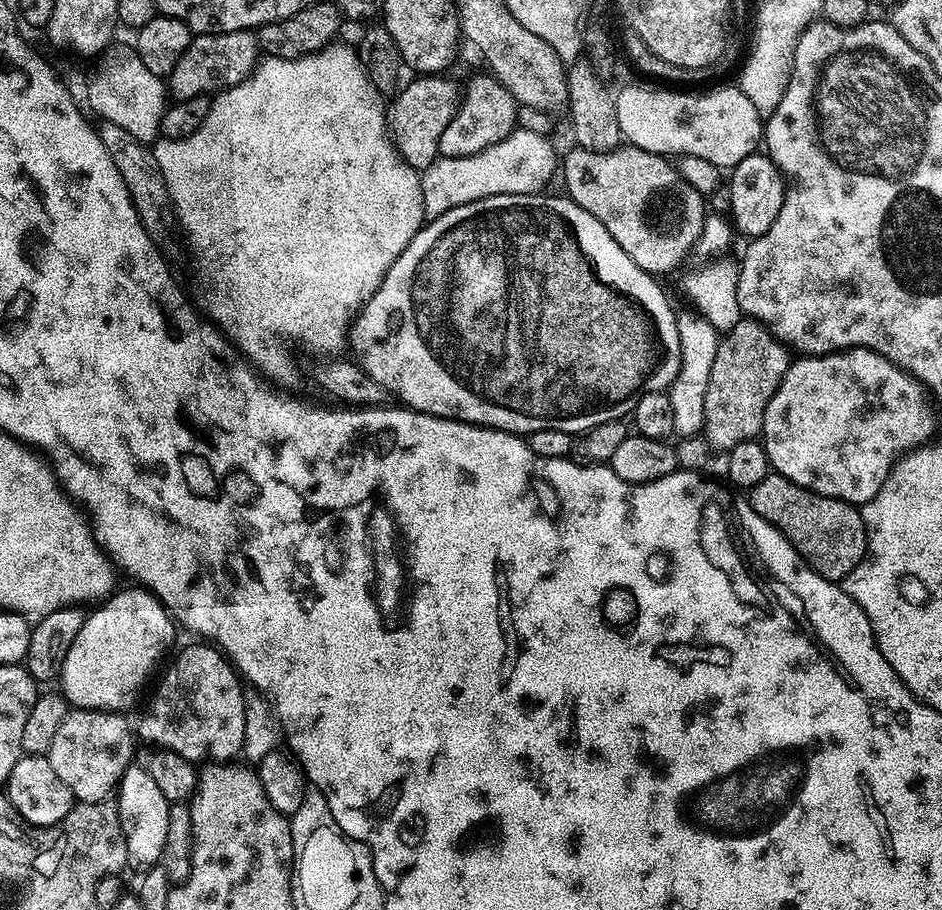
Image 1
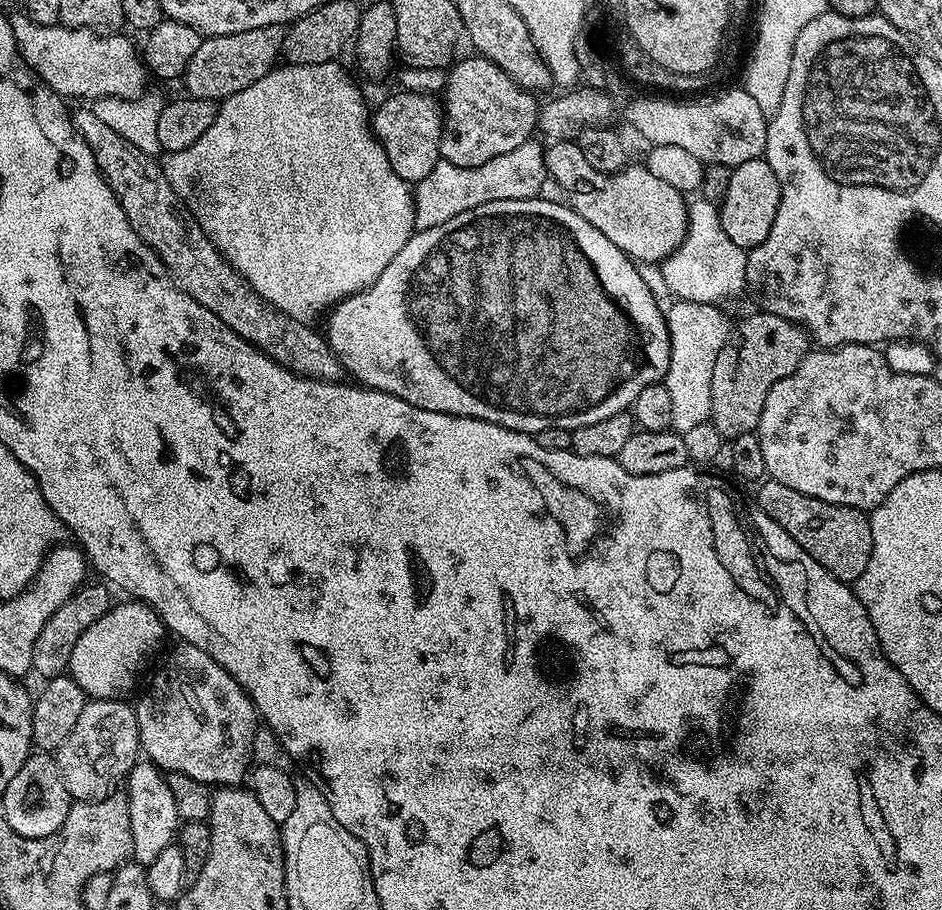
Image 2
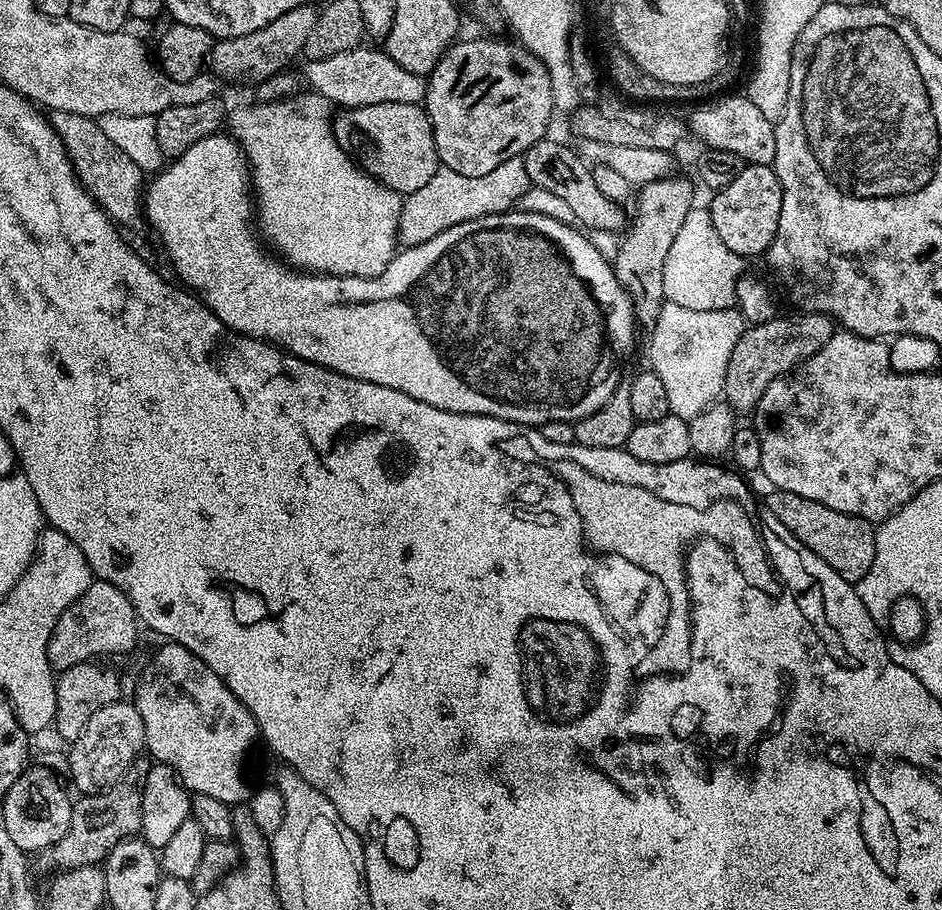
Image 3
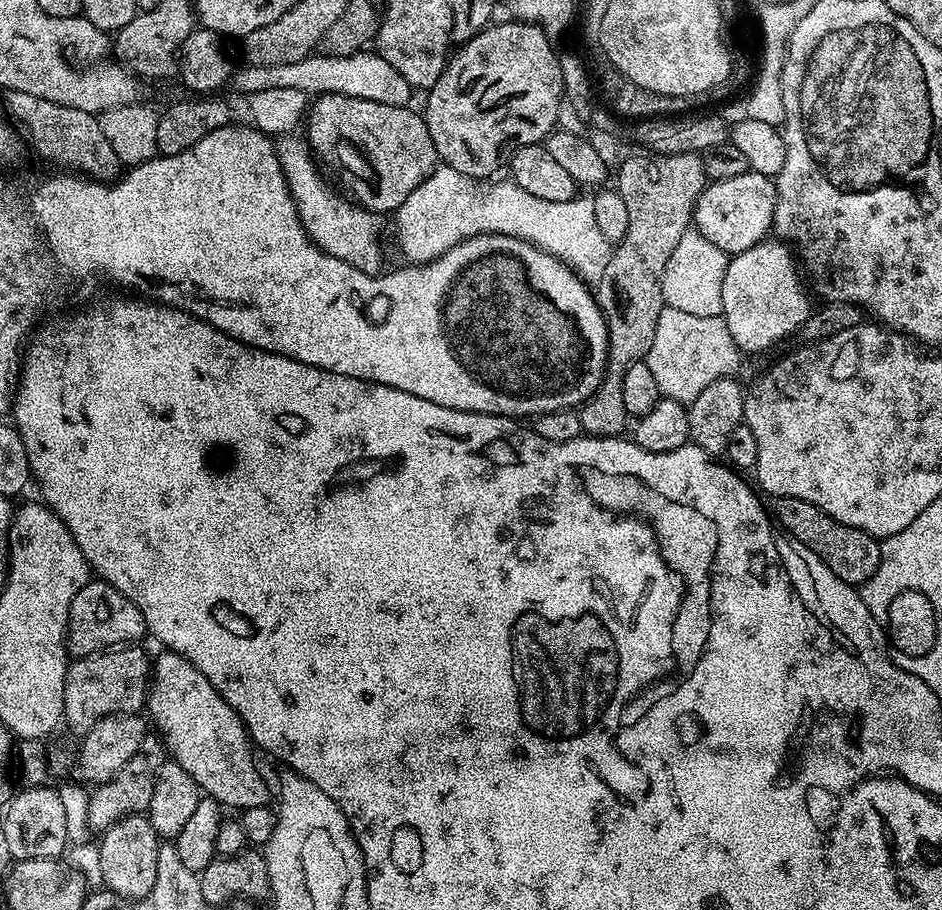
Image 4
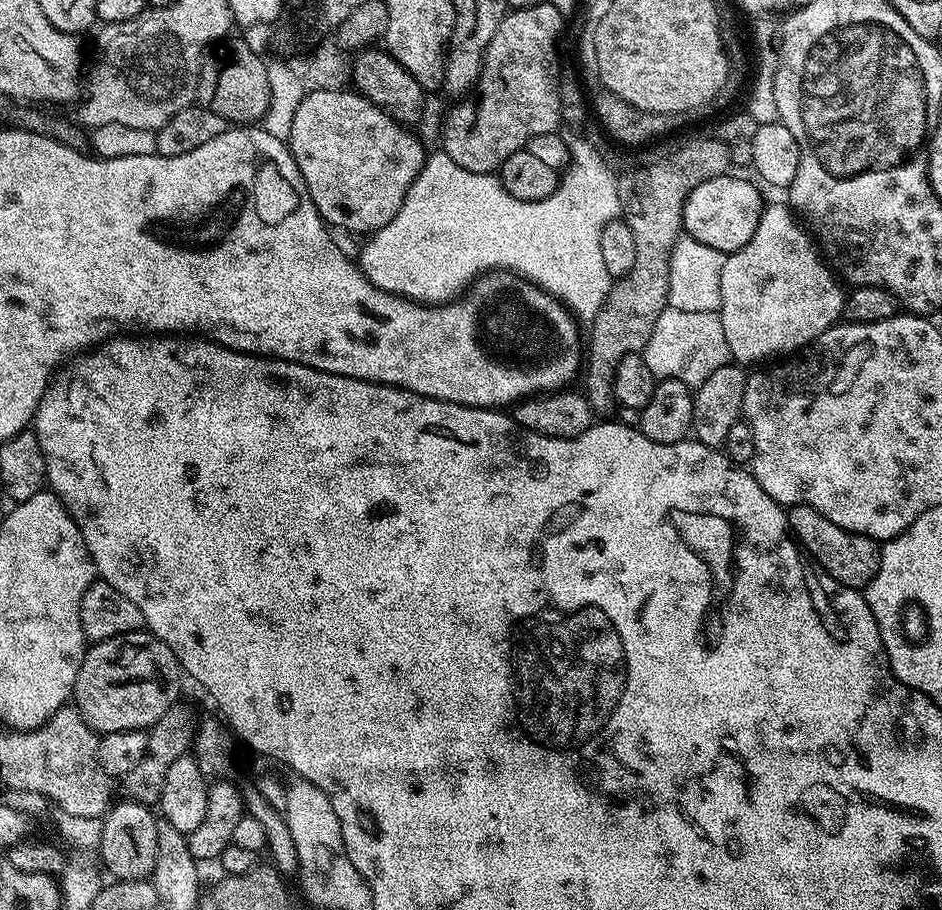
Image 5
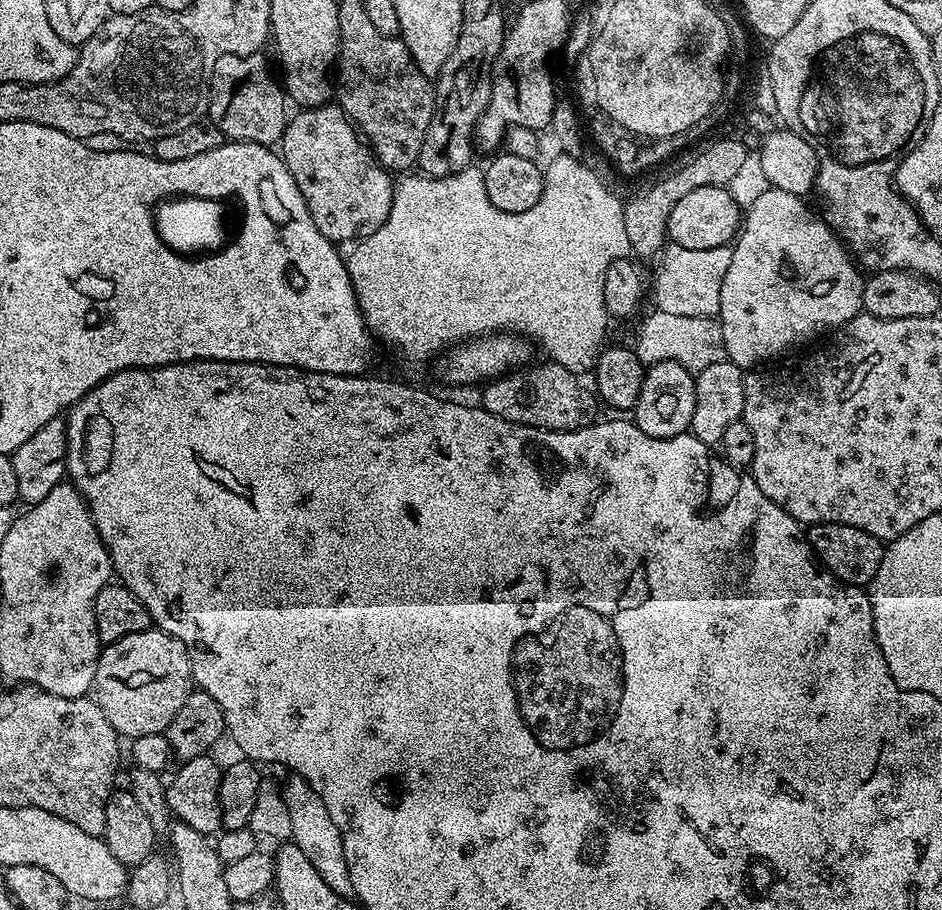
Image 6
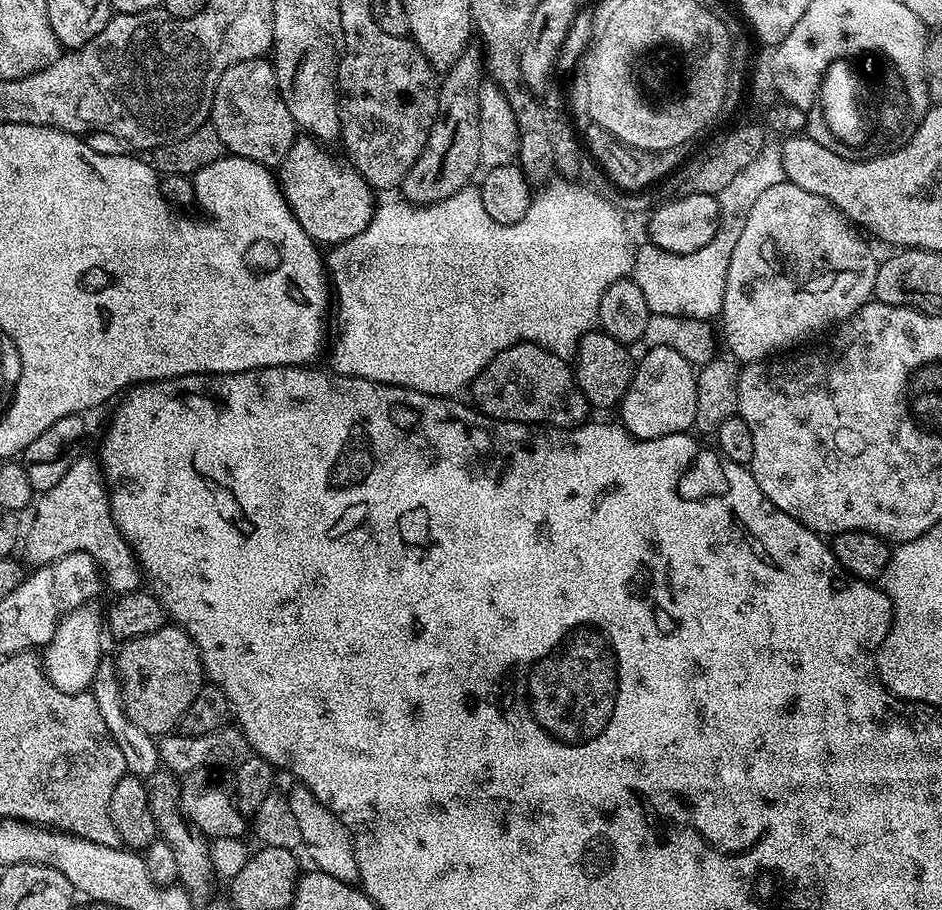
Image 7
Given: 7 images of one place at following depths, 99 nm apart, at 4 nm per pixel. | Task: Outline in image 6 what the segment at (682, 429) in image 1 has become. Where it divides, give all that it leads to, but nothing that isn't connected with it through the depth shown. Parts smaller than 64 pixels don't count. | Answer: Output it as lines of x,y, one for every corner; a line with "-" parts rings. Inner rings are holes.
659,310
653,313
653,316
645,318
644,325
640,328
640,337
634,341
638,358
644,365
678,362
678,366
695,374
706,370
706,366
714,366
714,362
726,359
719,319
710,316
686,318
686,314
666,314

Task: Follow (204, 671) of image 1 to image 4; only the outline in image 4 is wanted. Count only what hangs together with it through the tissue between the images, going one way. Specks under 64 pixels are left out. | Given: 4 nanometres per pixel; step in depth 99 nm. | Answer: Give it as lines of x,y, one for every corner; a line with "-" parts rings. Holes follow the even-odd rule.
167,650
161,653
150,664
146,713
147,719
156,723
155,731
164,741
167,755
194,778
201,793
218,801
225,809
267,805
268,784
252,761
254,745
238,714
224,701
222,694
210,686
206,674
185,656

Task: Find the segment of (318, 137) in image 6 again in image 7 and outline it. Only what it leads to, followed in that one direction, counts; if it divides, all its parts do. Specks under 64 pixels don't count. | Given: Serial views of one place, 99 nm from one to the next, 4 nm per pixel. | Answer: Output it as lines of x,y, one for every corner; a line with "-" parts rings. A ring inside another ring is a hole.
307,134
297,135
286,154
284,163
279,165
278,183
284,190
284,197
288,199
288,205
294,218
298,218
302,230
306,230
308,237
316,241
317,245
335,246
341,244
343,240
354,238
371,222
374,211
374,203
372,204
374,192
359,176
351,163
339,164
324,148
327,147
321,141
313,140

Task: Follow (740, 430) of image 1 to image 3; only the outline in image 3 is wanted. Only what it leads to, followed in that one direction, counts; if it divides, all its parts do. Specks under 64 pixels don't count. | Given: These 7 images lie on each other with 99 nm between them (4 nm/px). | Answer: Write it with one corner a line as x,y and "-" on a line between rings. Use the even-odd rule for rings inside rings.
805,311
800,315
804,316
776,314
770,320
745,327
742,338
738,338
738,342
734,345
734,354
730,354
730,366
726,366
726,386
723,399
732,407
733,412
751,413
756,403
762,398
762,394
766,394
766,386
770,386
774,378
785,376
787,372
797,368
803,360
810,359
815,352
822,350
822,346
826,346
826,342
830,342
830,338
838,331
836,321
831,316
827,316
825,312

